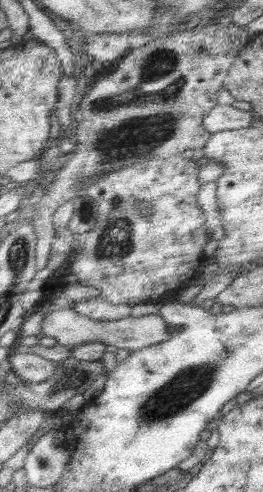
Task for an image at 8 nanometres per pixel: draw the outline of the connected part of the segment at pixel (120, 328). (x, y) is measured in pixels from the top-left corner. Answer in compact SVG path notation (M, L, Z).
M51 306L48 313L43 314L44 319L41 323L41 332L46 337L53 337L57 340L57 344L68 347L69 349L89 343L91 341L99 341L107 345L116 346L121 353L132 352L148 347L152 344L164 343L171 338L171 333L176 327L169 324L159 313L151 313L140 317L133 317L131 314L121 320L107 320L107 322L99 320L91 320L87 316L79 316L79 314L69 307Z

